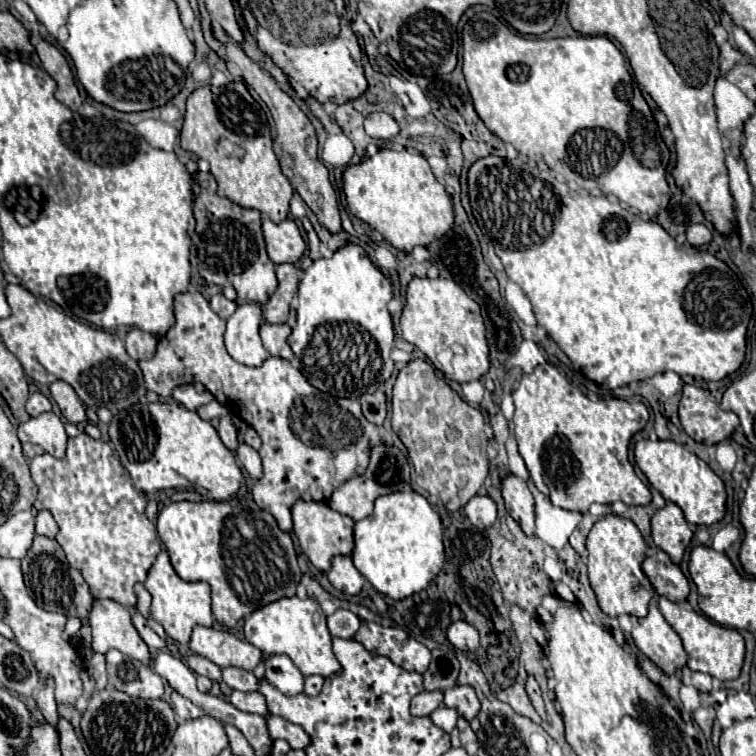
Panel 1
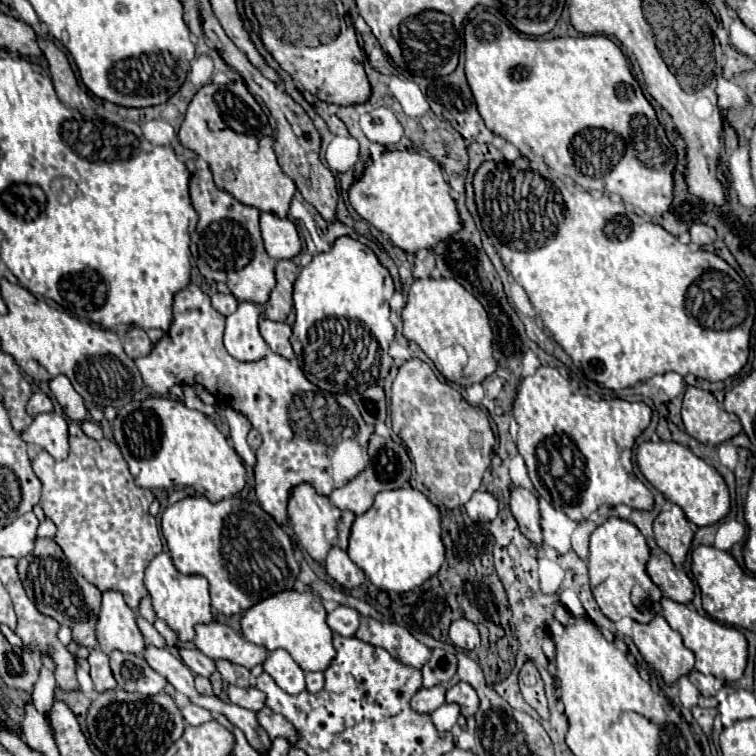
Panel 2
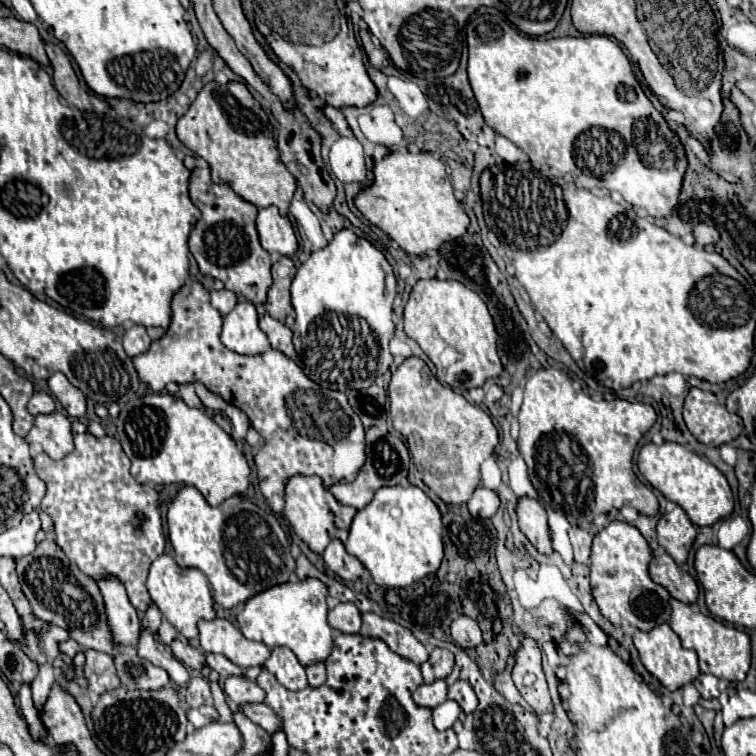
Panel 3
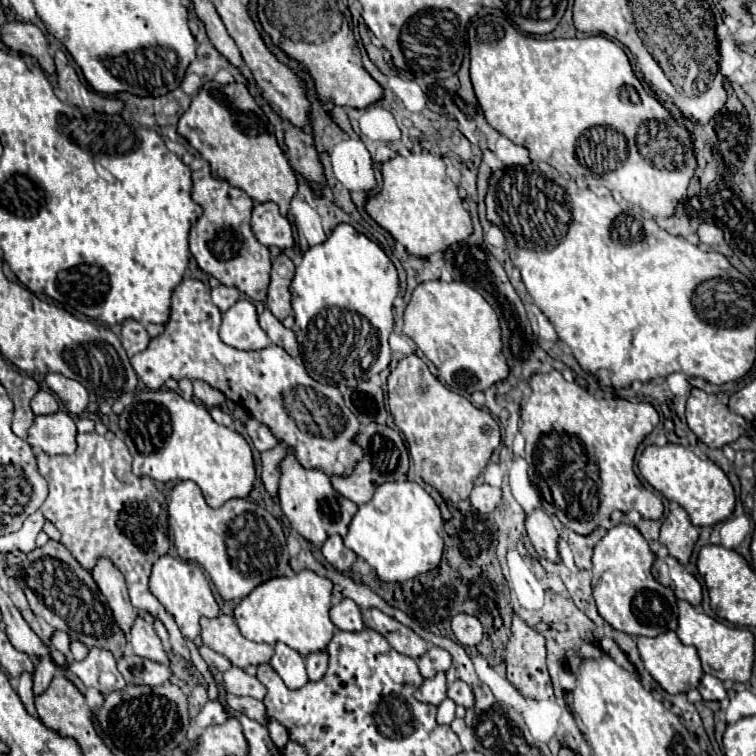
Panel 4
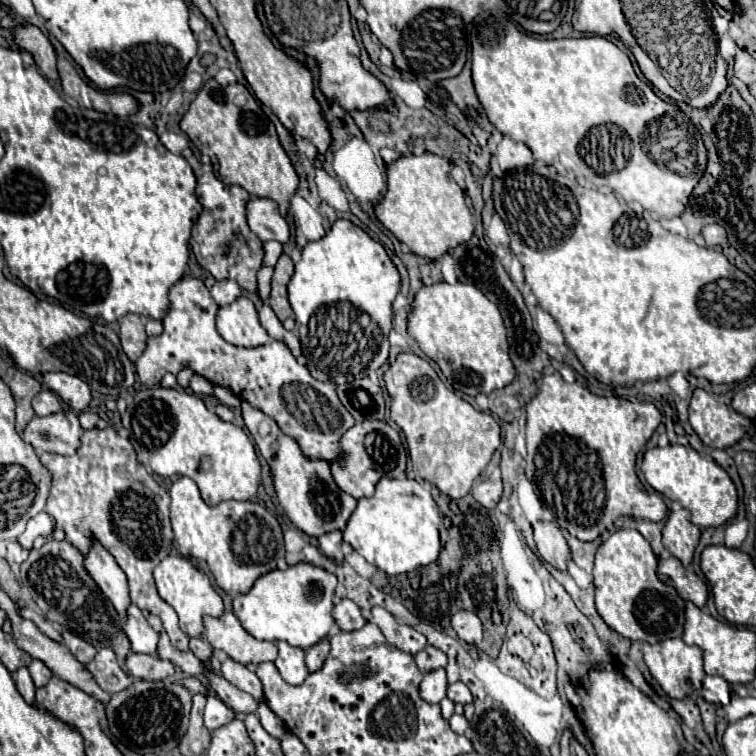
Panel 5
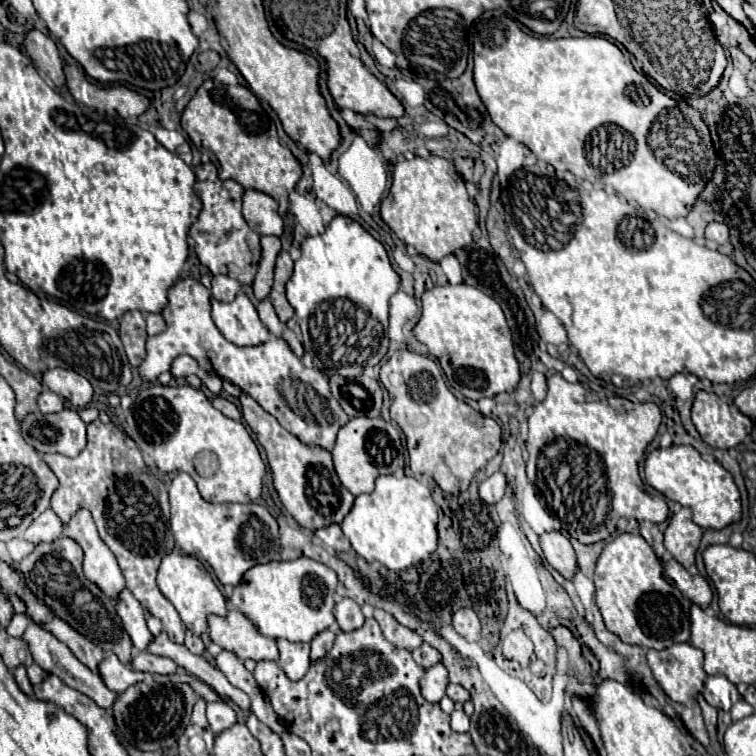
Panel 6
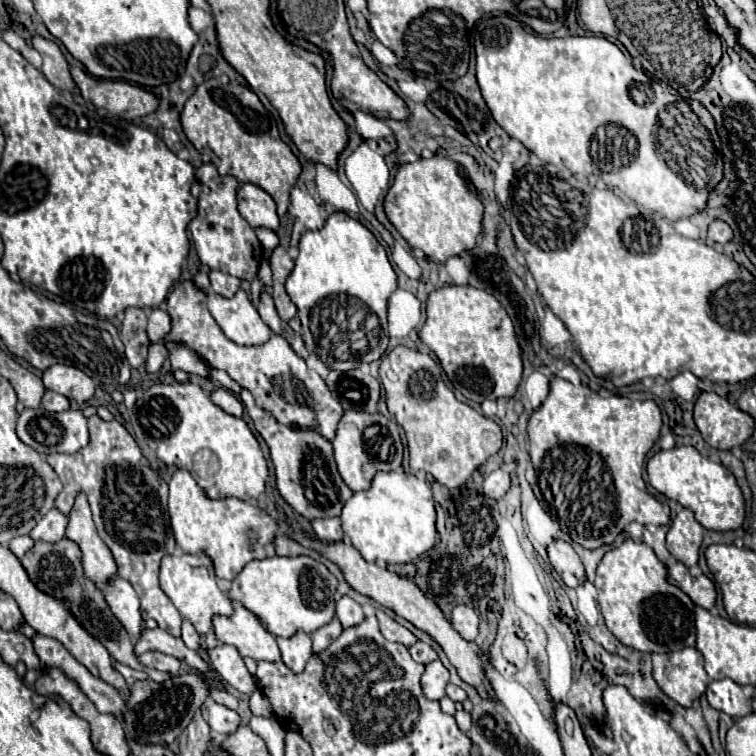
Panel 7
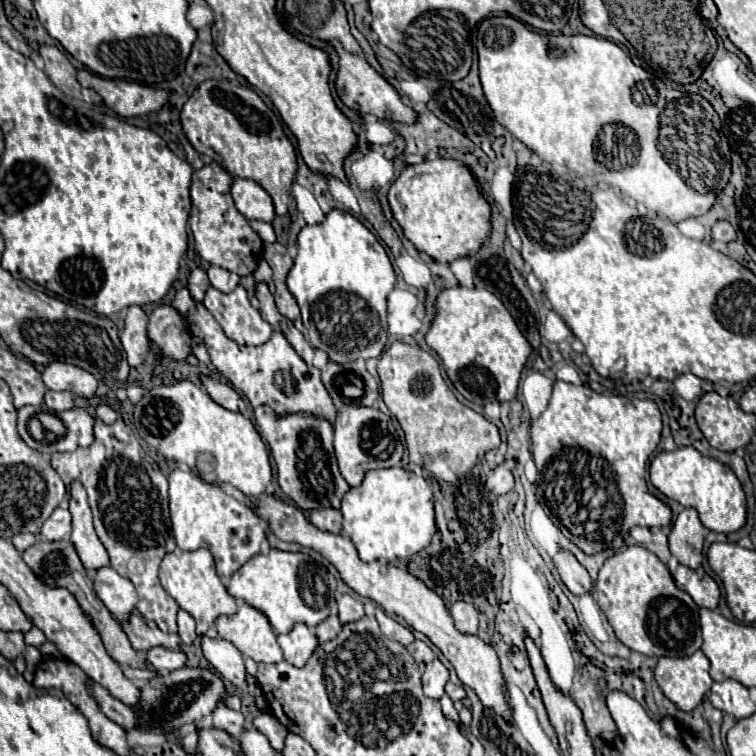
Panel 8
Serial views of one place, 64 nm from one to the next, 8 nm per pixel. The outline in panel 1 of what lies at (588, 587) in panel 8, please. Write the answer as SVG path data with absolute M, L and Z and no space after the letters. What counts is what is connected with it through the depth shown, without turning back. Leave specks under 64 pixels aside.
M506 476L502 480L502 492L504 502L508 504L508 512L512 512L512 518L520 524L526 536L534 534L534 496L528 488L528 484L516 476Z

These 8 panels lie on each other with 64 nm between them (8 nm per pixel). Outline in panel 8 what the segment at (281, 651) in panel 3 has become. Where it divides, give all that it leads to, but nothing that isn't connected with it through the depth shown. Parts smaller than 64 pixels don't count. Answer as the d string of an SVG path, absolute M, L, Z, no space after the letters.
M296 622L288 634L278 634L278 644L280 644L280 648L284 650L284 658L286 658L290 664L294 664L294 666L304 666L304 664L308 662L308 658L312 656L312 652L316 650L318 638L316 638L316 634L312 632L310 626L302 624L302 622Z

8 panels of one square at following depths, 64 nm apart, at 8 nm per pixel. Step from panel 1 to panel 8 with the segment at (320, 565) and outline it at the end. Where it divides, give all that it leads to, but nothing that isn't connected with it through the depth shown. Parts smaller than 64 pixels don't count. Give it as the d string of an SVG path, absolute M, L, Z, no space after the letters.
M270 406L254 408L254 420L260 436L268 442L270 454L278 468L278 484L286 496L294 500L294 504L302 510L312 508L340 508L340 500L344 492L348 492L348 482L340 476L332 434L334 426L322 418L308 412L288 412L278 416Z

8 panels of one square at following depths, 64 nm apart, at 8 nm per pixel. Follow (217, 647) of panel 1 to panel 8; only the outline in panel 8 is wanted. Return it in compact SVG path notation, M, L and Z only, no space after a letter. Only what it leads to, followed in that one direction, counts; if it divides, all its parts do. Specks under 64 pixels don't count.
M246 602L240 604L236 614L218 616L216 628L224 640L232 642L242 656L250 656L254 662L280 662L284 658L268 618Z

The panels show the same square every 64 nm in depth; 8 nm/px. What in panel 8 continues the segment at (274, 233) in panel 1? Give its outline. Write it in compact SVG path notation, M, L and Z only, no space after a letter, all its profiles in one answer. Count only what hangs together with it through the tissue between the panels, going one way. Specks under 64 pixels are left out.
M234 178L232 180L232 198L236 202L236 208L248 218L248 220L264 220L272 222L274 218L274 206L268 192L258 186L254 180L246 178Z

